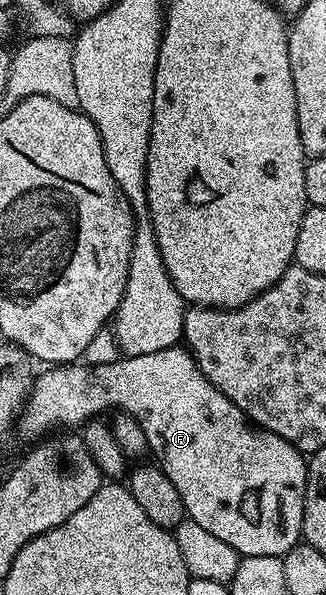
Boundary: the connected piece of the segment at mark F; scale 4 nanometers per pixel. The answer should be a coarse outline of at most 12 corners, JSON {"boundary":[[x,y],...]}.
{"boundary":[[185,346],[35,378],[16,431],[136,417],[186,518],[239,556],[302,539],[303,452]]}

